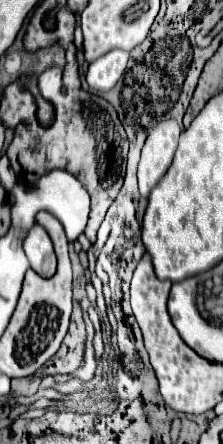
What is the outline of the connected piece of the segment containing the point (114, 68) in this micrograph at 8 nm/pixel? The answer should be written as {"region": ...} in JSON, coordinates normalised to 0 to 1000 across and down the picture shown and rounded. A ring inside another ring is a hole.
{"region":[[[498,113],[498,117],[462,122],[453,131],[435,131],[426,140],[408,140],[390,171],[381,171],[399,198],[444,203],[444,207],[498,203],[552,171],[552,162],[570,153],[570,135],[578,135],[578,117]]]}

